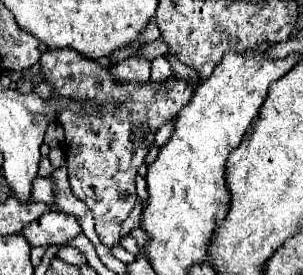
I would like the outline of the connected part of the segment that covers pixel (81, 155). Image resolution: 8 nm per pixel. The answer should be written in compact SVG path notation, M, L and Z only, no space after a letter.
M58 48L58 50L46 50L40 58L44 80L54 86L54 94L70 96L76 100L98 100L98 102L114 102L114 108L106 108L102 114L96 116L80 116L74 112L62 112L60 124L66 132L64 152L68 158L68 182L72 192L90 208L96 220L96 234L100 242L108 248L120 244L120 224L128 218L136 204L136 172L140 164L144 162L150 146L154 146L154 134L156 130L170 118L174 118L192 98L192 86L180 84L180 80L168 80L166 88L160 88L158 82L146 82L146 84L116 84L112 80L112 74L108 68L100 66L96 60L90 60L86 56L80 56L80 52L72 48Z

